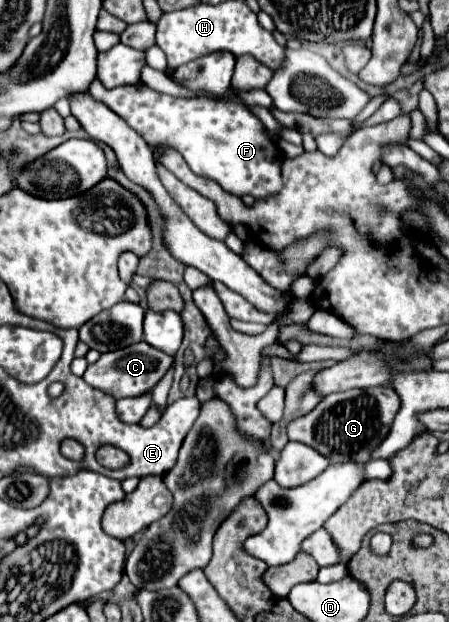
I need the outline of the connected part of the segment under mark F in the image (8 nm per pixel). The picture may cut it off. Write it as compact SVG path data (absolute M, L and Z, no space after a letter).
M98 79L90 85L90 95L120 115L148 145L166 143L174 147L196 175L214 179L232 195L254 195L262 199L282 189L280 165L284 155L264 133L260 119L238 97L230 101L214 101L208 97L174 99L146 85L104 89Z

